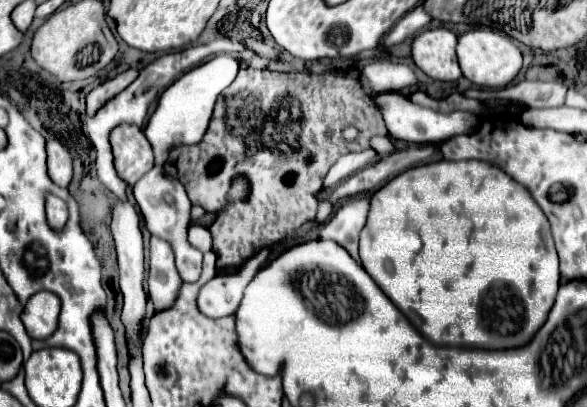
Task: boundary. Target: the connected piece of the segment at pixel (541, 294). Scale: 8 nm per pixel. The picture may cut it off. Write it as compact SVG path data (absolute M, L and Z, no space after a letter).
M484 160L424 164L374 192L368 222L360 232L360 260L412 326L438 346L504 350L528 344L544 326L560 282L558 254L544 212L522 184Z

